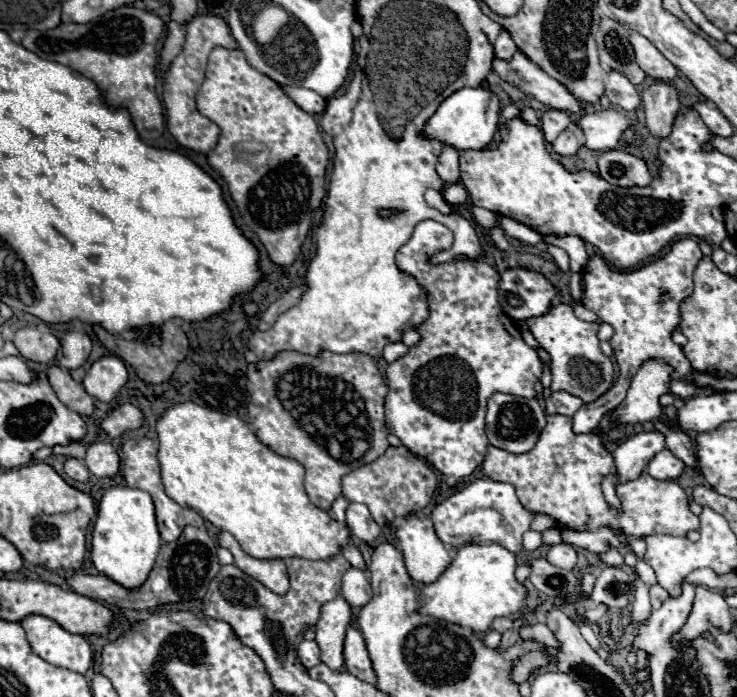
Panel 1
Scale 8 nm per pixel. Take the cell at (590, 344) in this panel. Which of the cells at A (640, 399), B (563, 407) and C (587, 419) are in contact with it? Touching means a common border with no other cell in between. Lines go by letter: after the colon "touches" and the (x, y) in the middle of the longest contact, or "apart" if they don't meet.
A: apart
B: touches (570, 393)
C: touches (609, 387)

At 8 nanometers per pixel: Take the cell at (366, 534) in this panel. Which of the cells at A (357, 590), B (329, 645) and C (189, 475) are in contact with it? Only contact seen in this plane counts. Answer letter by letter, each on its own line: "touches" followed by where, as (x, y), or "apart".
A: apart
B: apart
C: touches (348, 529)

